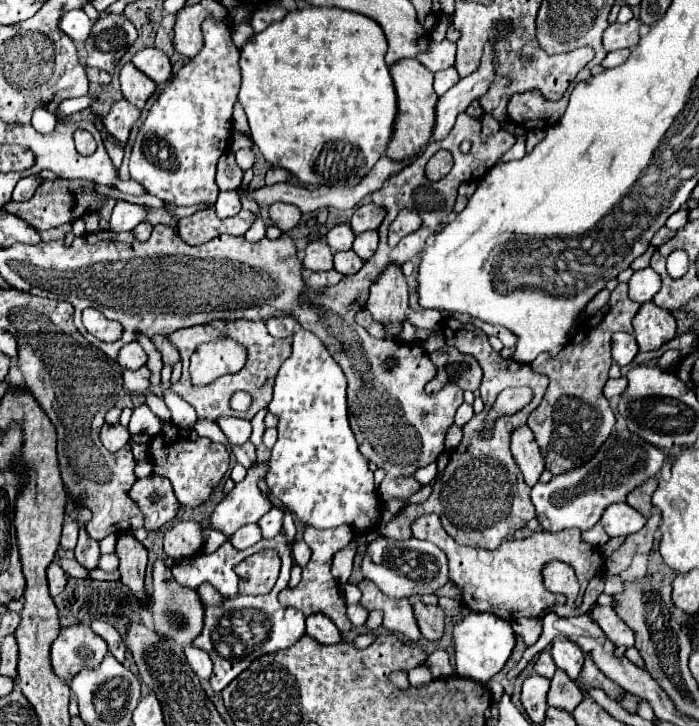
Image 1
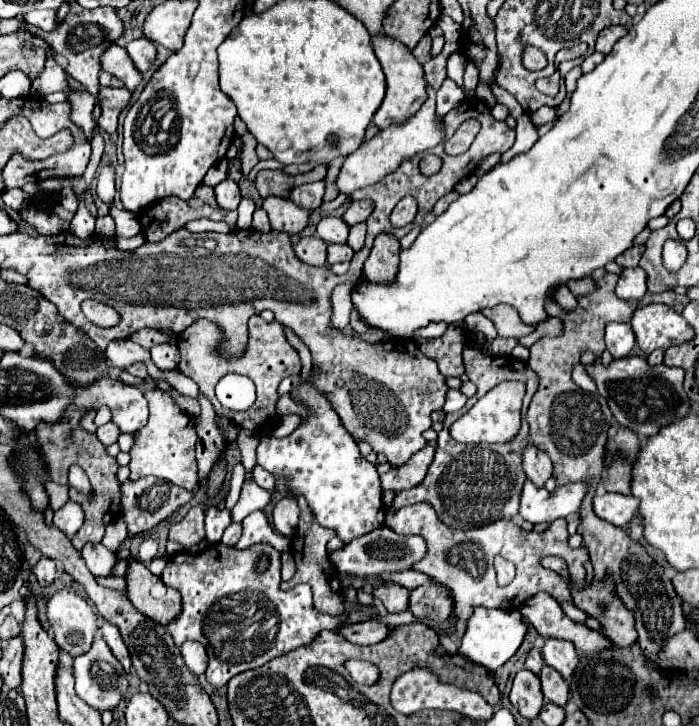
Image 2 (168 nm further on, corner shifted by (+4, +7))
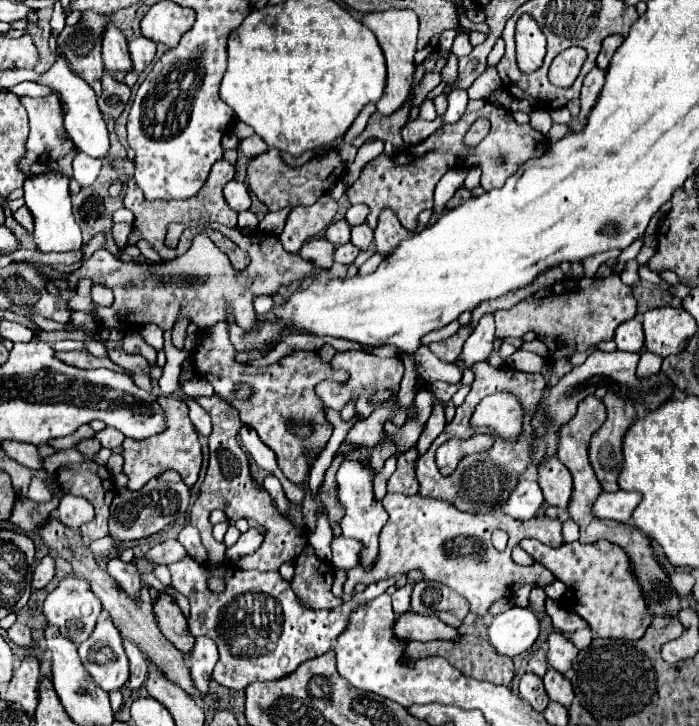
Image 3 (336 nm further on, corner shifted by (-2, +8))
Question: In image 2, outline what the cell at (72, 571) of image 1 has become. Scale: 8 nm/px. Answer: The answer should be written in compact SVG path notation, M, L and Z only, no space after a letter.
M123 576L108 578L97 577L97 582L105 587L126 591L126 582Z

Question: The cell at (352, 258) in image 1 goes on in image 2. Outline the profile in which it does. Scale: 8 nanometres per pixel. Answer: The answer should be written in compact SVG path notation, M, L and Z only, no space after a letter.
M328 244L328 266L344 260L352 260L354 250L348 244Z

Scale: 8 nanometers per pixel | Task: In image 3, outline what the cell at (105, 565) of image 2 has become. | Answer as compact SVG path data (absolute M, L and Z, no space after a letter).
M110 559L106 563L106 573L118 581L118 585L132 597L136 599L138 597L138 591L140 591L140 573L136 571L136 567L132 563L124 563L120 559Z

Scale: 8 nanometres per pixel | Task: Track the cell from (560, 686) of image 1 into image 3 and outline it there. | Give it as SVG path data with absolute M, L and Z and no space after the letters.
M548 669L544 675L544 687L546 687L546 693L552 701L556 701L564 707L570 707L574 693L572 693L570 681L562 673L556 673L556 669Z

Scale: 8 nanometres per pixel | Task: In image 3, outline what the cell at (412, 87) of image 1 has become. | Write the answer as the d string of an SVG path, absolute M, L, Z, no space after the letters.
M404 9L404 11L386 11L386 13L368 13L362 17L362 23L376 35L384 57L386 57L386 67L388 67L388 81L386 81L386 91L384 97L376 103L376 109L380 115L392 115L396 109L404 105L404 101L410 99L412 87L414 87L414 73L416 73L416 63L414 63L414 53L416 53L416 35L418 35L418 21L416 13Z

